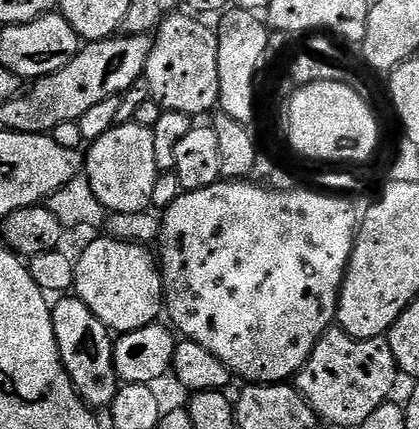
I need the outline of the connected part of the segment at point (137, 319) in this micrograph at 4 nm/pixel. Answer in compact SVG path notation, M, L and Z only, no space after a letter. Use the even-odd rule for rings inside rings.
M109 237L101 238L92 240L83 249L82 256L77 256L74 264L74 291L77 298L81 299L82 304L114 333L144 329L150 323L159 322L164 311L164 300L162 297L162 273L155 256L151 252L150 256L146 252L149 250L137 243L125 243Z

